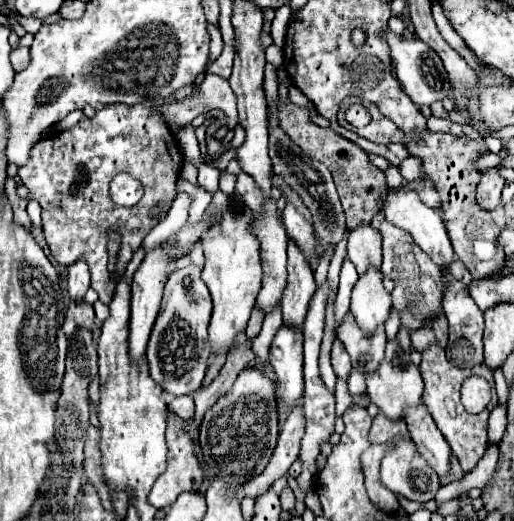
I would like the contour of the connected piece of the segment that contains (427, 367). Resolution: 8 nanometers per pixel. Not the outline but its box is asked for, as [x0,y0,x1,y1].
[419,346,497,472]

